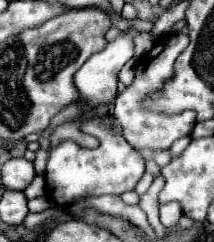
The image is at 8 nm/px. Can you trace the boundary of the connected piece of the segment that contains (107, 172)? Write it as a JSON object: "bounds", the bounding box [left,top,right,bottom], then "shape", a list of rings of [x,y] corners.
{"bounds":[46,113,144,205],"shape":[[[96,113],[94,117],[82,121],[82,133],[94,135],[100,145],[94,149],[84,149],[74,141],[62,141],[60,145],[48,151],[46,163],[46,195],[54,205],[68,205],[76,199],[100,197],[100,195],[122,195],[126,191],[134,191],[136,183],[144,175],[144,159],[138,151],[134,151],[124,137],[112,127],[110,113]]]}

